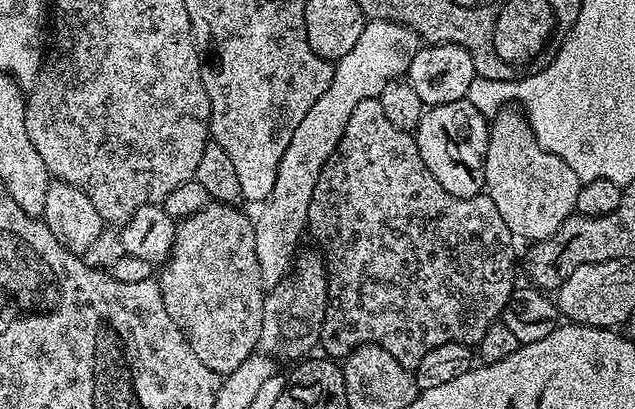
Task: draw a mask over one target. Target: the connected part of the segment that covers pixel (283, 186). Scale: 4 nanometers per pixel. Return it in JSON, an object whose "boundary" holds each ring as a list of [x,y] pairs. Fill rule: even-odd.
{"boundary":[[[369,20],[363,26],[363,34],[359,34],[355,46],[351,46],[351,50],[347,50],[347,54],[333,64],[331,86],[323,90],[315,106],[303,114],[303,122],[299,122],[295,134],[291,134],[291,143],[283,154],[283,162],[279,162],[279,174],[275,174],[275,186],[271,186],[268,198],[260,201],[258,208],[261,209],[253,220],[255,258],[259,264],[261,283],[266,289],[274,288],[280,282],[298,253],[297,243],[307,232],[315,182],[339,146],[339,138],[343,138],[355,106],[364,100],[378,99],[387,82],[402,79],[408,73],[411,58],[415,58],[422,47],[421,37],[407,25],[390,20]]]}

